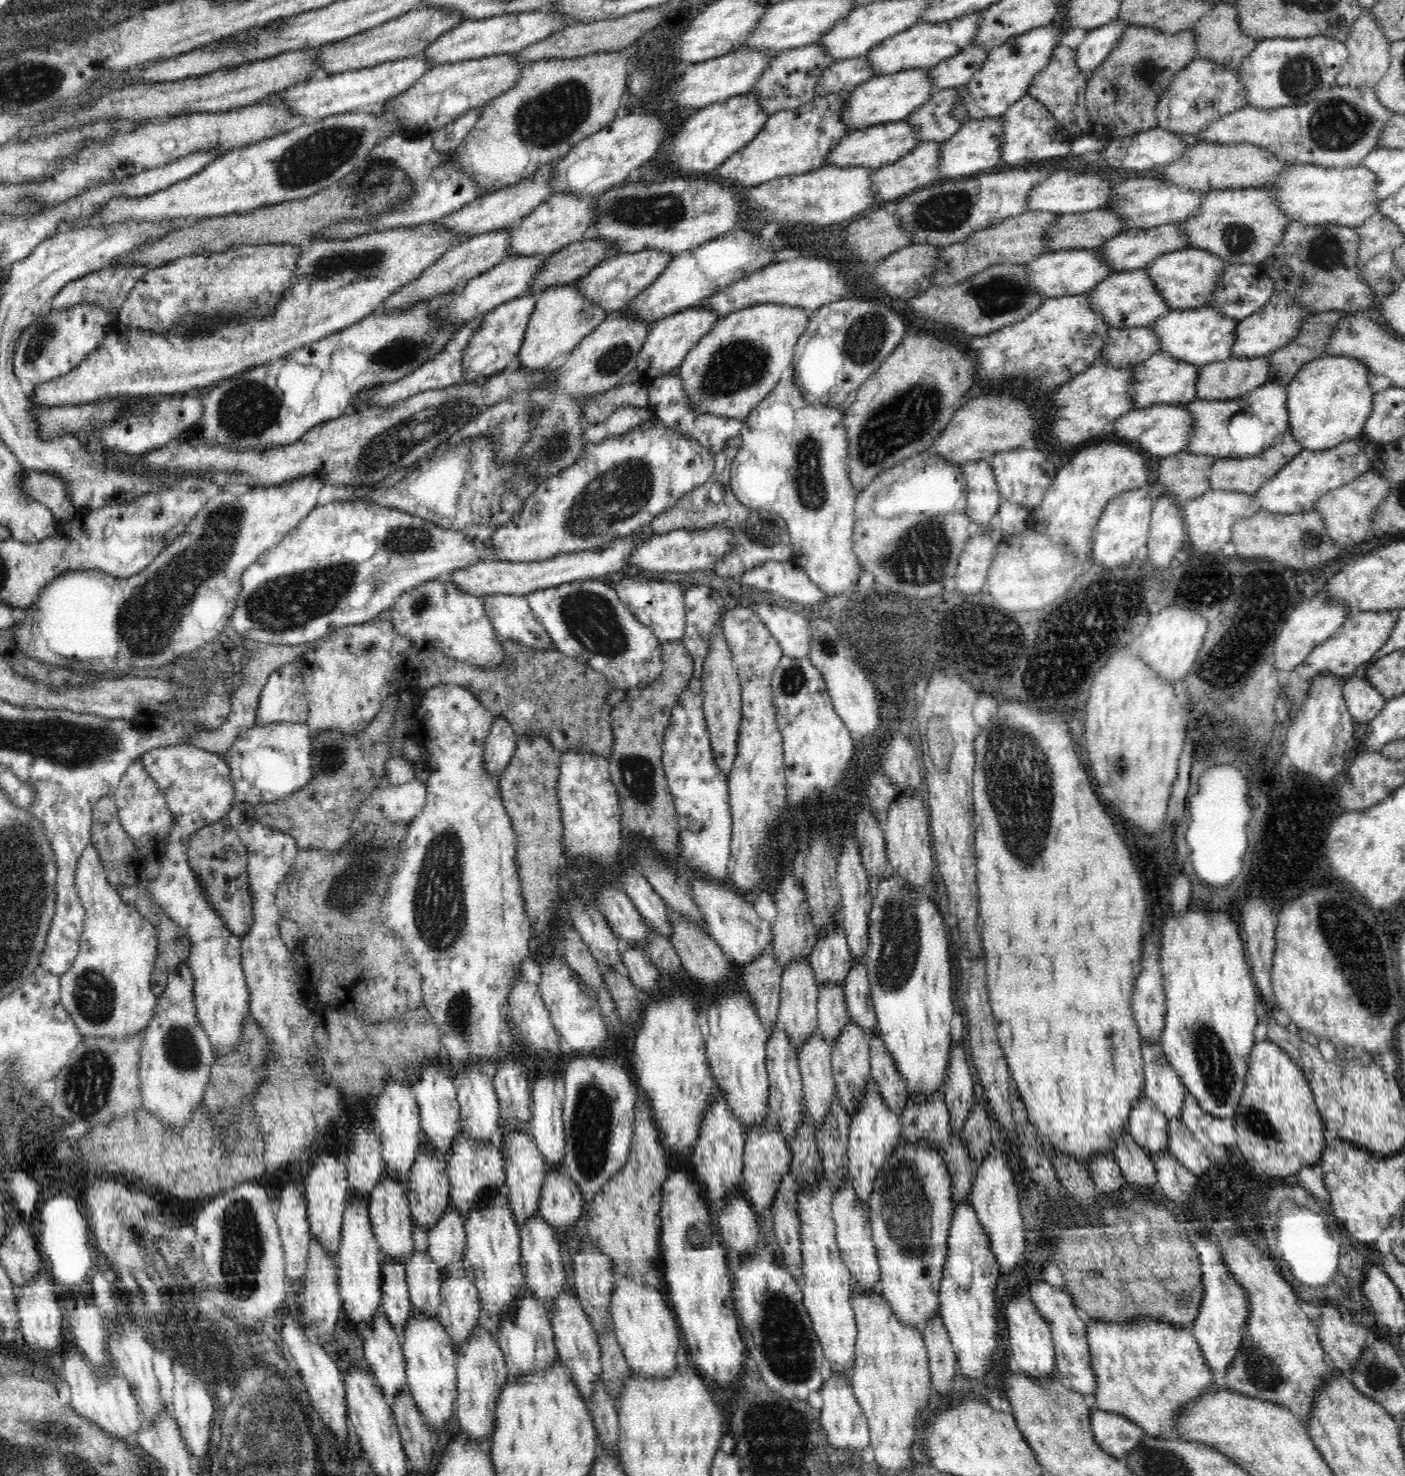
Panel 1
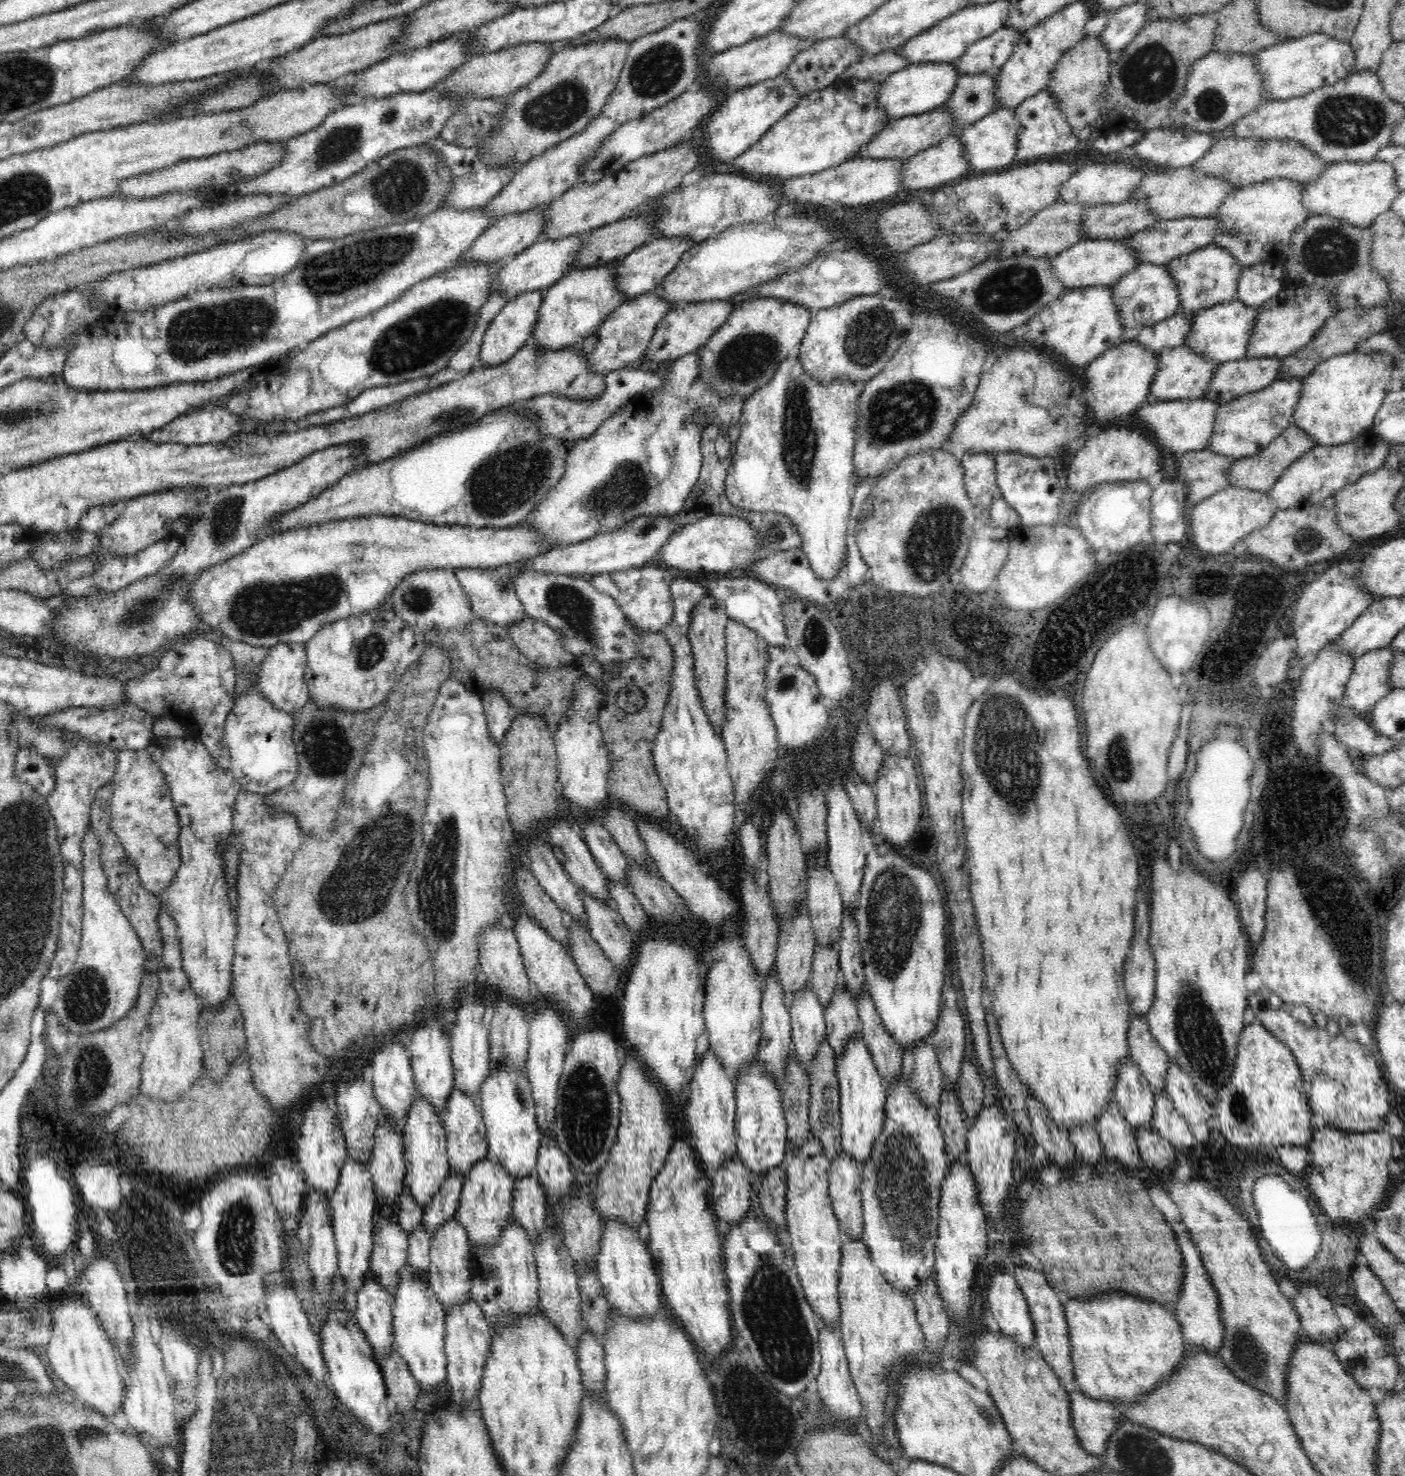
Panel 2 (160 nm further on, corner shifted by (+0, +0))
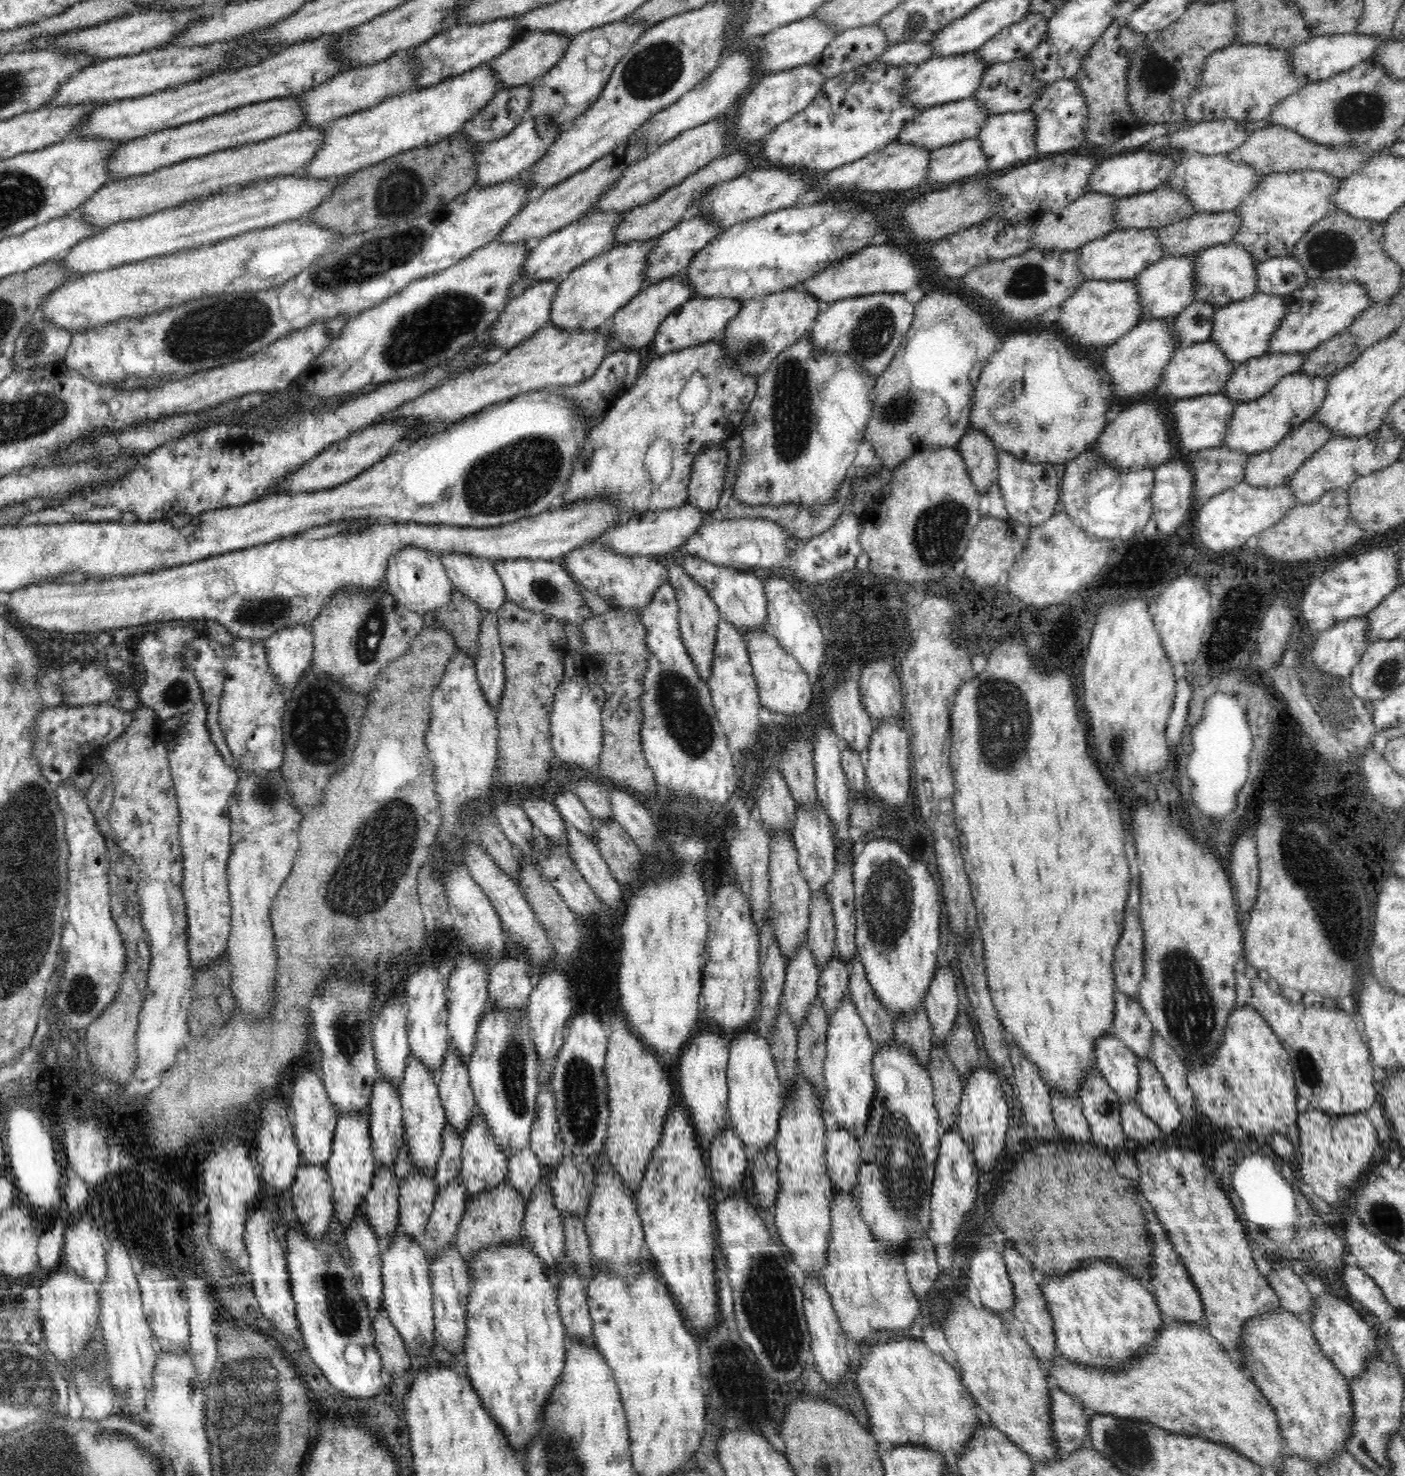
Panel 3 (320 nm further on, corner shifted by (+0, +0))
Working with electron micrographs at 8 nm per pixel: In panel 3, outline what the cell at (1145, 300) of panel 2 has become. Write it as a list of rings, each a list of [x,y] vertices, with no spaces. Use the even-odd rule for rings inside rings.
[[[1165,256],[1135,276],[1138,299],[1142,305],[1140,321],[1152,317],[1159,319],[1166,316],[1174,317],[1196,300],[1196,295],[1194,295],[1196,292],[1194,266],[1194,256]]]

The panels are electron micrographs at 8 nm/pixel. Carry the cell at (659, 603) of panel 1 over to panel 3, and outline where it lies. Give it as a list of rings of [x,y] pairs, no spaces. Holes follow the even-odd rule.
[[[598,543],[575,548],[560,561],[573,578],[578,578],[590,592],[608,602],[611,608],[621,608],[632,613],[644,610],[654,598],[653,592],[666,583],[668,578],[667,567],[655,559],[652,560],[650,555],[626,557]]]

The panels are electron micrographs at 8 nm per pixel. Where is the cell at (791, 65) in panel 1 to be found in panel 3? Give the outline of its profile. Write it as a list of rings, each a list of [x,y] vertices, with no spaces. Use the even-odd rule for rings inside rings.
[[[878,23],[851,28],[838,32],[821,56],[816,56],[811,64],[820,67],[824,80],[833,79],[843,72],[880,58],[894,45]]]

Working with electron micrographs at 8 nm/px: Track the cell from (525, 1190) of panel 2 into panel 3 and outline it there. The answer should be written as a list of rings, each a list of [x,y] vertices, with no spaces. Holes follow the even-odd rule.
[[[530,1147],[508,1156],[507,1182],[518,1190],[526,1202],[535,1184],[542,1178],[542,1163]]]

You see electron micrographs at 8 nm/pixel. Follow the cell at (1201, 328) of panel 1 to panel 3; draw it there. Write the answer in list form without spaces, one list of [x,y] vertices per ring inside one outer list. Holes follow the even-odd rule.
[[[1258,292],[1218,308],[1214,314],[1214,328],[1212,328],[1210,339],[1214,340],[1230,361],[1236,365],[1242,364],[1267,353],[1268,344],[1274,332],[1282,324],[1286,312],[1287,304],[1283,295]]]

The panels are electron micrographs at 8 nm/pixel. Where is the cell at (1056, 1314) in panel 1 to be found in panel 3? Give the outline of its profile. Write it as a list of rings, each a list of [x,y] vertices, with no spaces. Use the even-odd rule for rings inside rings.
[[[1006,1242],[1006,1248],[1001,1253],[1006,1263],[1010,1280],[1014,1289],[1014,1304],[1011,1313],[1016,1317],[1016,1320],[1021,1324],[1023,1335],[1026,1337],[1028,1344],[1033,1348],[1038,1359],[1044,1362],[1051,1363],[1054,1358],[1059,1355],[1054,1336],[1054,1323],[1047,1309],[1047,1302],[1042,1296],[1041,1288],[1038,1282],[1034,1280],[1032,1275],[1033,1264],[1024,1258],[1009,1242]]]

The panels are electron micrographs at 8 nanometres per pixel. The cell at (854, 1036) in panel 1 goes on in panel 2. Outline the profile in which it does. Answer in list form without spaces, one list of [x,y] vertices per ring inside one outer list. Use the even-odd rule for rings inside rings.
[[[836,987],[825,1008],[826,1035],[835,1057],[843,1051],[849,1038],[863,1029],[855,999],[847,988]]]

